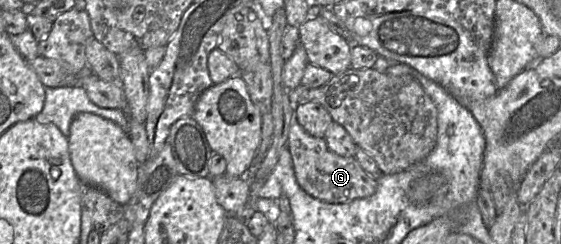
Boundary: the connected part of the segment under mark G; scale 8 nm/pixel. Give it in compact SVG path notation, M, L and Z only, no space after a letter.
M294 120L288 134L288 150L292 157L295 177L299 186L310 196L331 204L349 201L373 195L377 182L370 177L354 157L343 157L332 152L325 138L309 135Z

